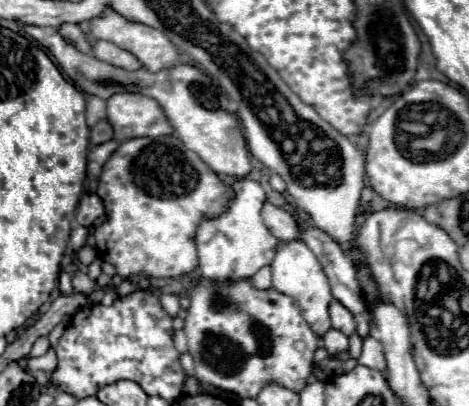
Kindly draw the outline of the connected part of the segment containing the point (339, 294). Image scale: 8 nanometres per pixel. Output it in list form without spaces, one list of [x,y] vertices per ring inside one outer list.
[[[310,228],[308,232],[300,232],[300,238],[308,244],[308,248],[316,254],[316,258],[318,258],[320,264],[324,266],[324,272],[326,272],[326,276],[330,278],[332,296],[352,312],[352,316],[354,316],[354,320],[356,320],[356,324],[358,324],[358,328],[356,328],[358,336],[360,336],[362,340],[368,338],[368,330],[370,330],[372,316],[370,316],[370,310],[366,310],[366,302],[364,302],[364,298],[362,298],[360,286],[358,286],[358,282],[356,282],[356,270],[354,270],[352,260],[344,254],[344,250],[342,250],[336,242],[332,242],[332,238],[328,238],[328,234],[324,234],[324,232],[316,230],[316,228]]]

